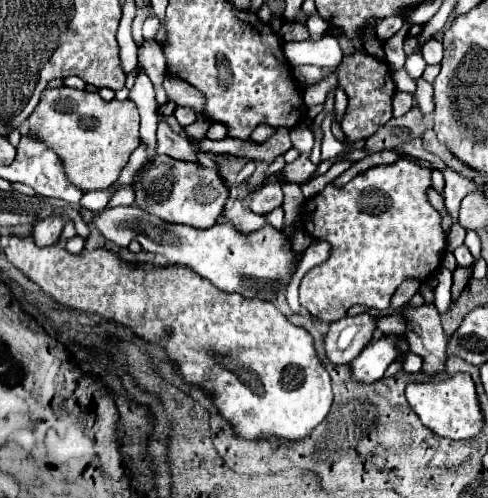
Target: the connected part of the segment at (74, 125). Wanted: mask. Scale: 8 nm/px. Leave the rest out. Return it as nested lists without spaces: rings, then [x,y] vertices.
[[[58,86],[44,90],[40,104],[28,118],[28,132],[56,152],[66,178],[74,186],[82,192],[90,192],[106,190],[118,180],[130,154],[140,146],[138,124],[138,108],[132,100],[120,102],[114,98],[112,102],[106,102],[98,92]]]

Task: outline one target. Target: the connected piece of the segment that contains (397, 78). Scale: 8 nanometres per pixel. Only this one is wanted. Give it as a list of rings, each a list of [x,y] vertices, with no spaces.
[[[404,67],[394,72],[393,74],[392,74],[392,79],[395,86],[397,85],[398,91],[415,93],[417,88],[416,81],[411,80],[412,78],[408,76],[408,73],[406,72]]]

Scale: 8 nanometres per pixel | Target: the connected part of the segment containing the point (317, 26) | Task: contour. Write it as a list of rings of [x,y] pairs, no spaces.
[[[312,12],[312,14],[306,14],[306,26],[308,26],[308,32],[310,32],[310,40],[320,40],[328,28],[328,24],[320,18],[318,12]]]

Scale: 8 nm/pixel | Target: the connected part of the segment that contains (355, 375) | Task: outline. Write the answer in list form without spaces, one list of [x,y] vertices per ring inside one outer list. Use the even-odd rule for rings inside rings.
[[[386,336],[380,340],[370,342],[360,354],[358,358],[352,362],[352,380],[354,382],[362,382],[362,384],[372,384],[376,380],[382,378],[382,374],[386,372],[386,368],[396,360],[396,356],[400,354],[396,350],[396,340],[400,336]]]

